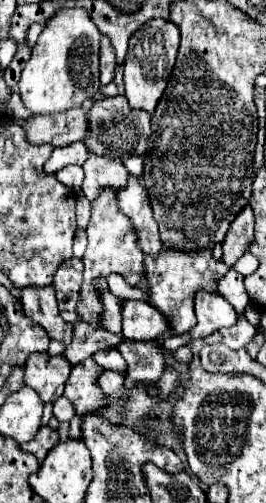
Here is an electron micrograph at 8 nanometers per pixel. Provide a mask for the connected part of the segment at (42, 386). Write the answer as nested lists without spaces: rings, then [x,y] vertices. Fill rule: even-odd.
[[[35,353],[25,365],[25,385],[35,389],[43,403],[53,403],[63,395],[69,373],[71,365],[63,355],[51,357],[47,353]]]

